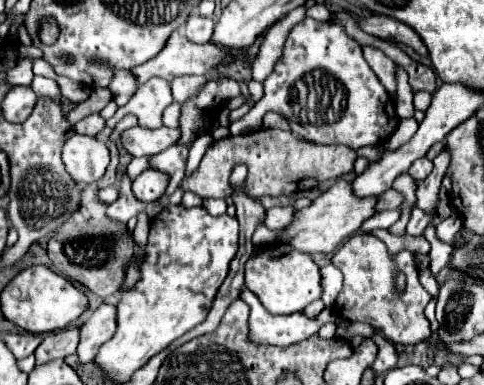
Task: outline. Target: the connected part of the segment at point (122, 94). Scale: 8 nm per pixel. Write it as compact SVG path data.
M118 70L118 74L114 74L114 82L108 86L112 92L112 98L118 106L124 106L130 96L134 94L134 90L138 88L134 82L134 76L130 74L130 70Z

